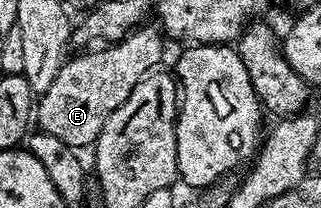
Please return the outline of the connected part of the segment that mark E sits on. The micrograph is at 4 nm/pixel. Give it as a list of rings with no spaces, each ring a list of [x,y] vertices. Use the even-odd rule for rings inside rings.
[[[142,25],[119,43],[73,56],[77,58],[70,57],[62,65],[59,76],[55,76],[51,88],[36,99],[36,129],[74,148],[92,147],[99,132],[103,132],[103,124],[107,124],[107,116],[135,92],[135,84],[160,67],[157,65],[161,62],[166,39],[156,25],[149,25]]]

